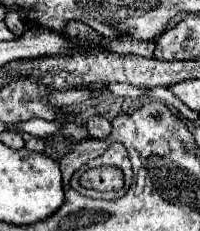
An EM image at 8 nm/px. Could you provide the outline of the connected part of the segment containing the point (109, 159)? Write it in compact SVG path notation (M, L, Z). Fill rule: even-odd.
M110 144L108 150L106 150L100 158L90 160L88 164L84 164L80 170L74 172L74 176L72 176L72 180L70 180L70 186L72 186L76 192L86 194L86 196L94 196L94 198L118 198L118 194L124 194L124 192L130 188L130 182L132 182L132 166L130 166L126 148L124 148L122 144ZM94 166L116 166L116 168L120 168L122 174L124 174L124 188L122 188L120 192L96 192L96 190L86 190L86 188L82 188L82 186L78 184L78 178L80 178L86 170L90 170L90 168L94 168Z

